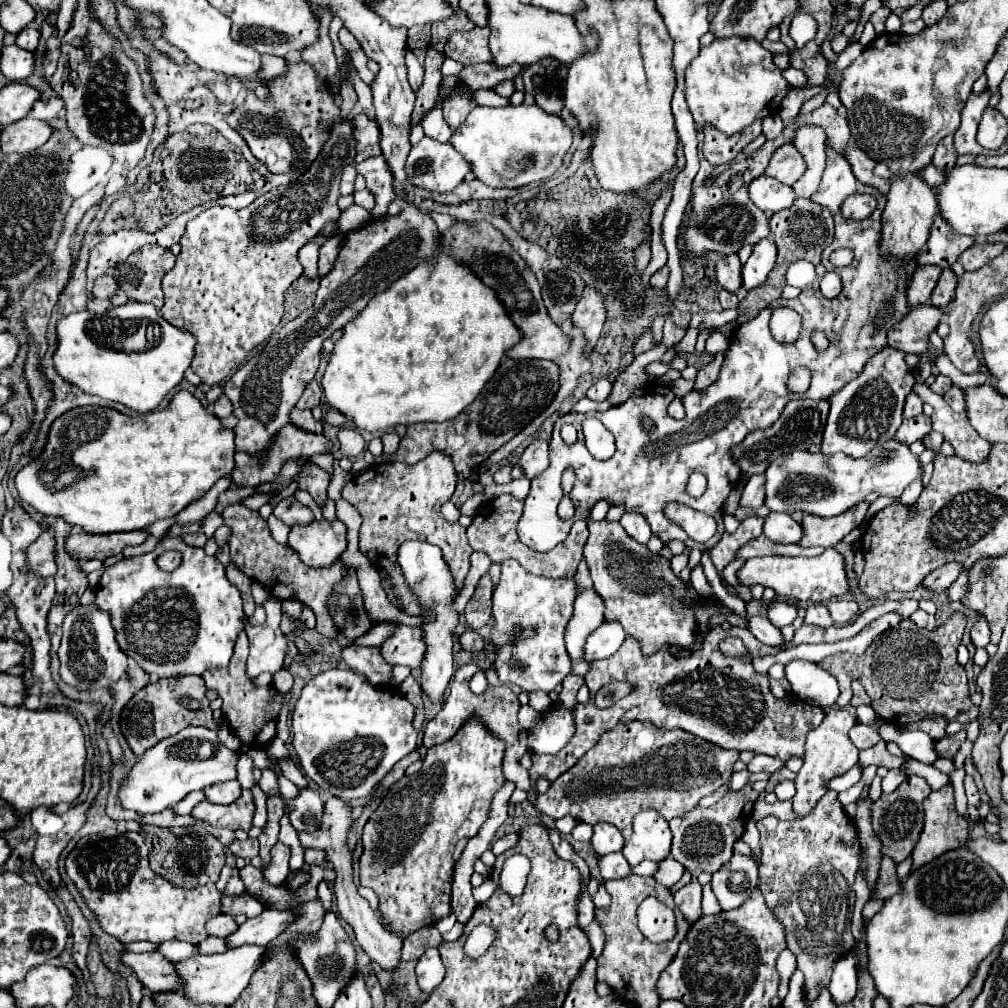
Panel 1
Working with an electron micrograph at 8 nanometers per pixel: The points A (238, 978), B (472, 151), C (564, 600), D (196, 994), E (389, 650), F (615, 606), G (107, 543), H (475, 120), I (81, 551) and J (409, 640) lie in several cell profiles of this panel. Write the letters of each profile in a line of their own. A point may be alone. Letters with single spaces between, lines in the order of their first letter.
A D
B H
C
E J
F
G I

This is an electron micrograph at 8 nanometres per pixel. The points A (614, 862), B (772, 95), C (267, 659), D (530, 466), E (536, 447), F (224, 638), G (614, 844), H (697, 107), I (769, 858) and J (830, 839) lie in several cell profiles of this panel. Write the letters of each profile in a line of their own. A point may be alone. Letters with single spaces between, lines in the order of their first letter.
A
B H
C
D E
F
G
I J

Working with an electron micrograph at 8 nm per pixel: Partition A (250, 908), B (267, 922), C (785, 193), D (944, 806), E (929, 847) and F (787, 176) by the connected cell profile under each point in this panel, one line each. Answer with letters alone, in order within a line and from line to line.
A
B
C
D E
F

